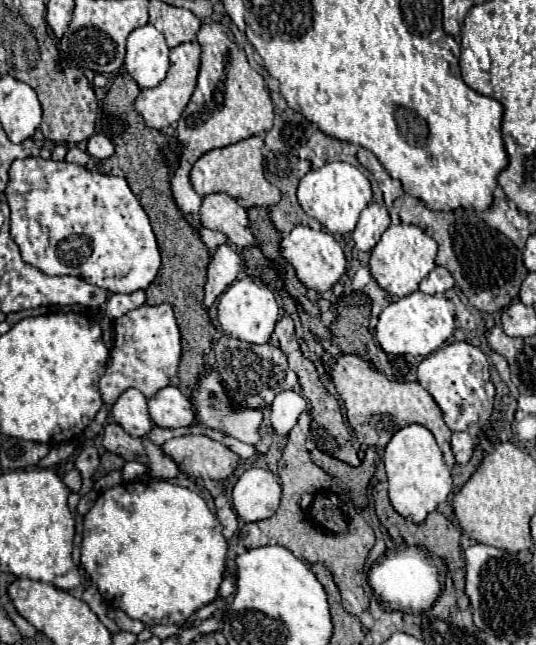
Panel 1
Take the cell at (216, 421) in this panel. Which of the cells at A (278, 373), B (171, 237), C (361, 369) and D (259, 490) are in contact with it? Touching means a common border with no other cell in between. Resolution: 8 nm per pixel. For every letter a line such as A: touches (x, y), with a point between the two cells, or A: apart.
A: touches (228, 395)
B: touches (199, 380)
C: apart
D: apart

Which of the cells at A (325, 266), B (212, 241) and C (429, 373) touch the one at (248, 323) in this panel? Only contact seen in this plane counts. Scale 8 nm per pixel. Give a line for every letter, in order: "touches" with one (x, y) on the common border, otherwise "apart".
A: apart
B: apart
C: apart

